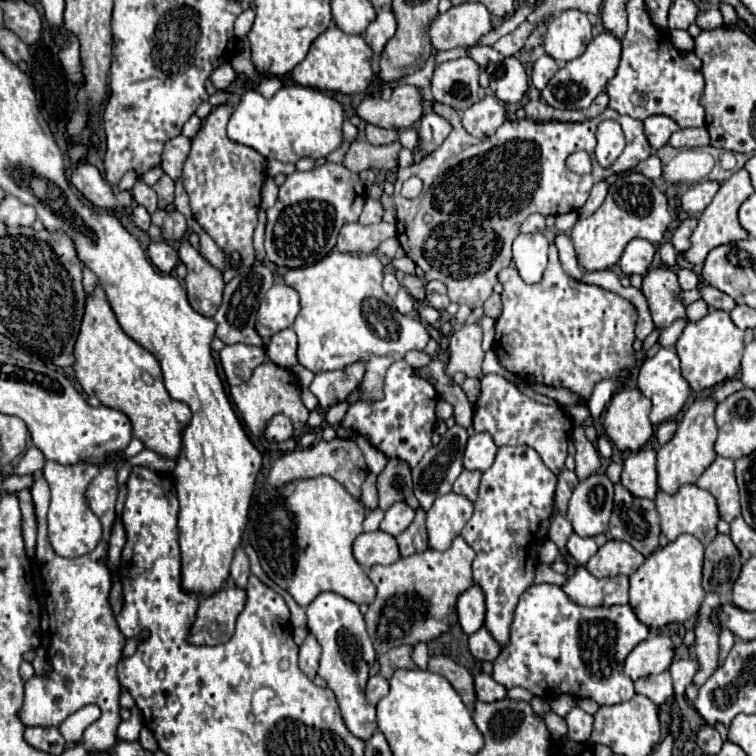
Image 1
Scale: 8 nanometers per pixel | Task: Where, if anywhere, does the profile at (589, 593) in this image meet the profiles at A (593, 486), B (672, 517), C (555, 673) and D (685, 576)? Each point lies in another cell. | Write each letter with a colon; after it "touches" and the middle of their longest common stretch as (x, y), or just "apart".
A: apart
B: apart
C: touches (587, 605)
D: touches (628, 590)

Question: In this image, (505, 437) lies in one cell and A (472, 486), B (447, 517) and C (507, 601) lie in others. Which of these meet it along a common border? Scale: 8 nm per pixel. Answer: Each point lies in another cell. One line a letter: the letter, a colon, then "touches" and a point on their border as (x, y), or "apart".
A: apart
B: apart
C: touches (536, 451)

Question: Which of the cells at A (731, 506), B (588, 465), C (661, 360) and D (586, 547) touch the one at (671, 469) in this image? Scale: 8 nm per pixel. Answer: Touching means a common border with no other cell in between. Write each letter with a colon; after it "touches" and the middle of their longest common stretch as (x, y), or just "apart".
A: touches (704, 469)
B: apart
C: touches (683, 409)
D: apart

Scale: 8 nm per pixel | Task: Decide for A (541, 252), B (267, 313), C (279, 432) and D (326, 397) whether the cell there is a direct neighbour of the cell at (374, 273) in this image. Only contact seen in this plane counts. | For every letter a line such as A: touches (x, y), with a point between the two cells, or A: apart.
A: apart
B: touches (298, 295)
C: apart
D: touches (344, 368)

